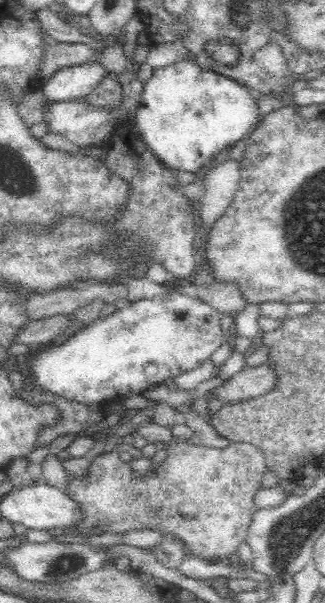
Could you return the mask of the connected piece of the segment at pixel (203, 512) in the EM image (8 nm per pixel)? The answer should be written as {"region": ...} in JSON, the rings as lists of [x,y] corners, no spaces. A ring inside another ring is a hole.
{"region":[[[174,438],[169,443],[168,455],[156,473],[147,473],[142,479],[131,475],[129,465],[123,462],[116,450],[95,457],[84,477],[77,477],[64,491],[79,500],[88,509],[87,527],[103,527],[109,533],[125,533],[136,529],[151,529],[161,533],[173,532],[190,549],[191,556],[211,564],[225,562],[240,542],[248,538],[248,530],[258,511],[254,500],[263,488],[262,480],[267,472],[266,456],[255,444],[247,442],[230,443],[225,448],[207,448],[181,443]]]}

